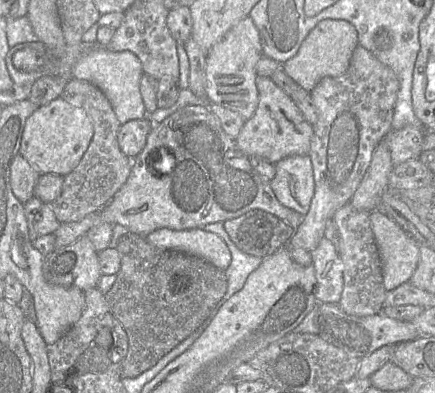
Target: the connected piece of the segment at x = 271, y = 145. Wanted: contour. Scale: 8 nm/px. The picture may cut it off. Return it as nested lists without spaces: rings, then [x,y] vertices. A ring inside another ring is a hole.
[[[257,75],[255,82],[259,101],[253,116],[245,121],[235,137],[239,150],[248,157],[260,156],[273,164],[288,156],[309,154],[313,127],[303,117],[295,102],[271,77]]]

